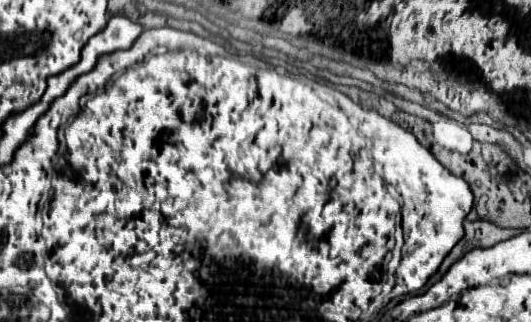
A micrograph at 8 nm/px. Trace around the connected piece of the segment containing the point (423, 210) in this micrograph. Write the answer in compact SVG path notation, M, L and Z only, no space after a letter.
M359 108L355 110L355 116L363 134L373 142L373 158L383 166L385 182L391 182L403 198L401 226L405 232L405 244L401 250L401 264L395 272L393 296L405 296L421 290L451 248L463 238L463 218L473 206L473 194L463 178L453 176L425 146L417 142L413 132L403 130L375 110Z

